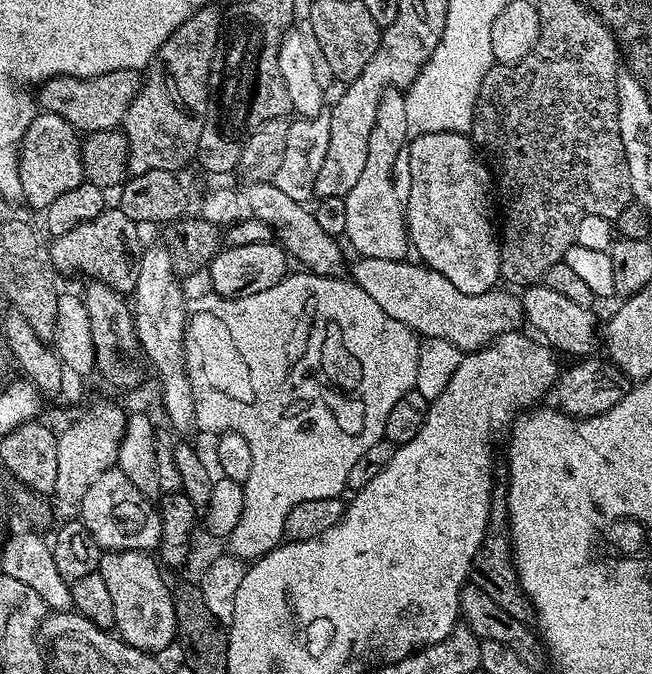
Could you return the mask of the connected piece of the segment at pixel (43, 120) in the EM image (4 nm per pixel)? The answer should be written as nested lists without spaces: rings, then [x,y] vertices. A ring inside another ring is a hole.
[[[41,111],[39,115],[29,124],[27,121],[23,129],[22,139],[18,144],[18,169],[20,188],[28,195],[27,203],[33,209],[43,210],[54,198],[74,186],[72,168],[74,172],[78,164],[78,133],[70,126],[70,122],[66,122],[58,114]]]

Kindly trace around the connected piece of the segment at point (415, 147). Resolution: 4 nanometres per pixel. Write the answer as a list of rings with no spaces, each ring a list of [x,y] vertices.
[[[425,132],[407,145],[406,160],[407,156],[406,223],[414,252],[421,256],[419,259],[432,271],[442,274],[451,284],[458,286],[462,294],[477,296],[493,291],[497,287],[496,280],[501,279],[500,240],[497,225],[495,228],[488,217],[490,168],[478,155],[475,143],[462,132]]]

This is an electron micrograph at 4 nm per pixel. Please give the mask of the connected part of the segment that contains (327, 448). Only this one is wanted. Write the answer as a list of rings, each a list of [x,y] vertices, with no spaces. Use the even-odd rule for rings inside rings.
[[[300,270],[297,273],[297,276],[285,275],[284,279],[270,286],[270,290],[262,290],[258,294],[200,296],[193,304],[191,301],[190,311],[183,325],[184,366],[194,398],[195,427],[200,427],[204,432],[212,432],[211,434],[237,432],[242,438],[246,438],[246,442],[250,442],[250,454],[254,454],[254,466],[250,470],[250,478],[243,483],[244,505],[240,511],[240,517],[236,519],[236,525],[232,528],[232,533],[226,538],[227,551],[244,562],[252,562],[264,556],[285,539],[286,514],[290,514],[290,510],[298,502],[340,496],[347,489],[347,474],[353,469],[354,462],[362,459],[370,446],[382,440],[386,414],[390,414],[394,402],[398,402],[402,394],[413,391],[416,386],[420,344],[417,333],[402,322],[386,315],[382,306],[378,306],[378,302],[374,302],[374,298],[370,298],[370,294],[366,294],[364,289],[352,283],[351,279],[314,276],[307,270]]]

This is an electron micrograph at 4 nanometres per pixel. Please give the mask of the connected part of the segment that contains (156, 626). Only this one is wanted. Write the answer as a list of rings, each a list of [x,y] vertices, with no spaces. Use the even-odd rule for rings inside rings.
[[[104,552],[101,555],[98,573],[106,582],[106,590],[110,590],[110,602],[114,602],[115,631],[120,631],[120,636],[132,648],[140,648],[144,654],[160,654],[163,648],[168,648],[177,639],[176,615],[170,588],[164,585],[160,577],[161,565],[146,552]]]

